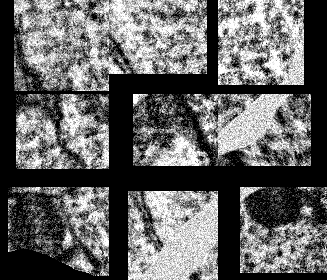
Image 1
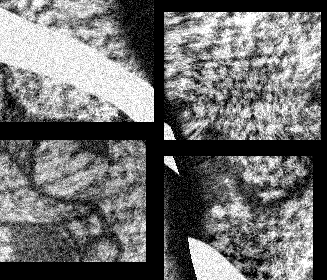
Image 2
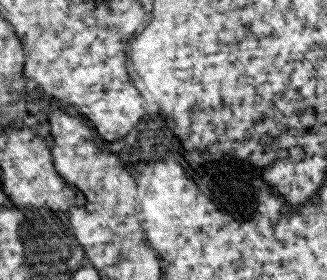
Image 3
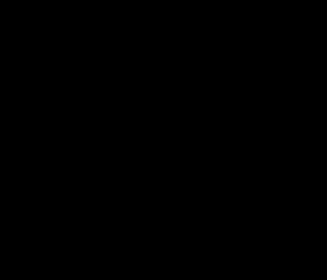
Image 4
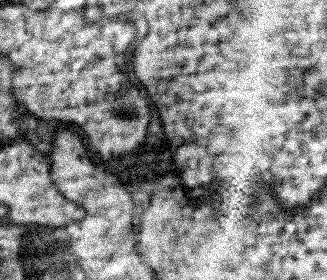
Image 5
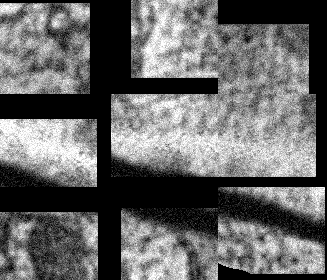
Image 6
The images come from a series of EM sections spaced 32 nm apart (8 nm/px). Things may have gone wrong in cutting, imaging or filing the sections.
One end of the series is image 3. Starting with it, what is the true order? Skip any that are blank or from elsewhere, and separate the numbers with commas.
3, 1, 2, 5, 6

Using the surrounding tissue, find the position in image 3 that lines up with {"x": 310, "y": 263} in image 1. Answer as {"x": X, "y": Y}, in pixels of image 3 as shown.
{"x": 286, "y": 268}

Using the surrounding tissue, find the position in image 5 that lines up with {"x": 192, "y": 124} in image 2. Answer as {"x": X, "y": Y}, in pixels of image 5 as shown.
{"x": 190, "y": 166}

